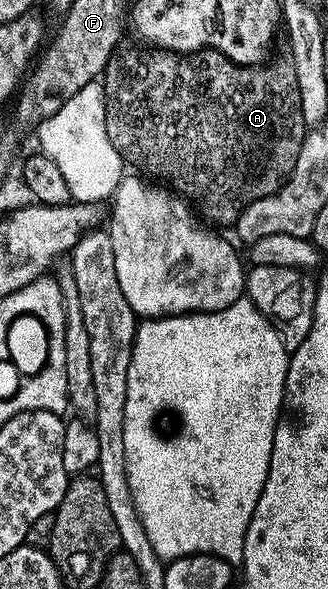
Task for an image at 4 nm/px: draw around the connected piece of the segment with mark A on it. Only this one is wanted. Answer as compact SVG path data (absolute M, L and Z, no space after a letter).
M139 49L143 51L127 51L112 55L107 62L107 69L101 76L103 92L107 95L107 132L113 149L128 164L131 163L140 172L162 181L172 192L178 193L208 224L227 223L233 225L246 207L253 201L261 201L261 197L269 197L277 193L287 182L297 165L297 157L301 153L301 145L305 134L305 124L301 113L301 89L297 89L297 73L293 70L290 57L283 57L276 63L264 62L254 67L242 67L239 63L227 59L217 51L210 49L196 54L194 57L180 57L178 54L158 49Z

